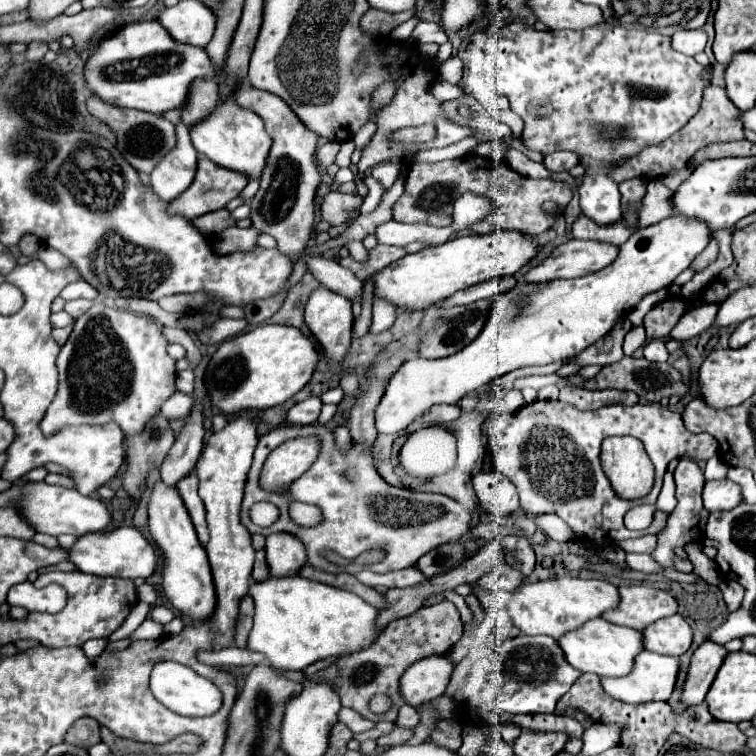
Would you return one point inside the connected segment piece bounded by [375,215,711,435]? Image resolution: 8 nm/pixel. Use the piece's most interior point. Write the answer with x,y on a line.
536,324

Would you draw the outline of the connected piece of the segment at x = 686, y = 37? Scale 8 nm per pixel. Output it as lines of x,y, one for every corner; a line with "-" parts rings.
703,29
697,31
677,31
671,37
671,45
675,51
685,53
685,55
697,55
705,49
707,43
707,35

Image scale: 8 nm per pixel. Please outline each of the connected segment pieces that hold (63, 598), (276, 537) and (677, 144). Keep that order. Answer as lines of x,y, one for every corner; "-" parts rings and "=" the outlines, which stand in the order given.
31,581
13,585
7,595
9,605
25,607
27,611
43,611
43,613
59,613
67,603
67,591
61,585
47,585
43,589
33,587
=
271,533
267,537
265,551
273,577
295,575
307,561
305,545
293,533
=
707,85
703,91
703,103
701,109
689,119
689,123
679,129
679,133
671,135
667,141
646,147
635,157
627,159
625,163
617,165
615,169
611,169
609,177
613,177
617,183
623,179
631,179
631,177
643,177
647,181
651,181
653,177
661,177
665,175
665,171
669,169
681,169
697,149
701,149
703,145
711,143
711,141
737,141
743,139
743,127
739,125
739,121
735,121
735,117
739,117
741,111
735,109
735,105
731,105
731,101
725,95
725,89
719,85

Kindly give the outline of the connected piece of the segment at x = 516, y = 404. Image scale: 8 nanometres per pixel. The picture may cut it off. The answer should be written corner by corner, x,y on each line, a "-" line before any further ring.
517,389
507,391
505,397
503,397
503,403
505,403
505,411
517,411
517,409
521,409
521,407
525,405
523,395
521,395
521,391
517,391

